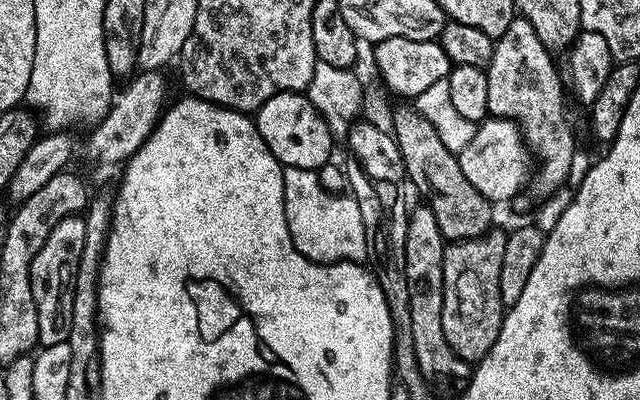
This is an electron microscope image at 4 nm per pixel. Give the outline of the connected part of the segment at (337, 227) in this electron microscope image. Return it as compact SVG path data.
M299 166L285 168L281 174L287 230L295 250L317 264L338 264L344 260L359 264L368 261L371 256L371 236L363 222L356 196L340 196L332 192L317 176L320 175L314 169Z

